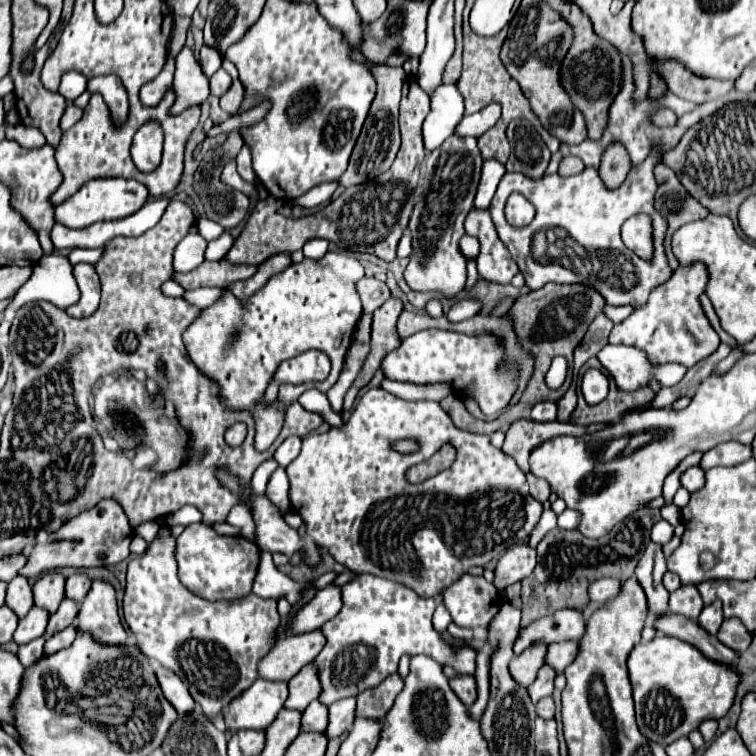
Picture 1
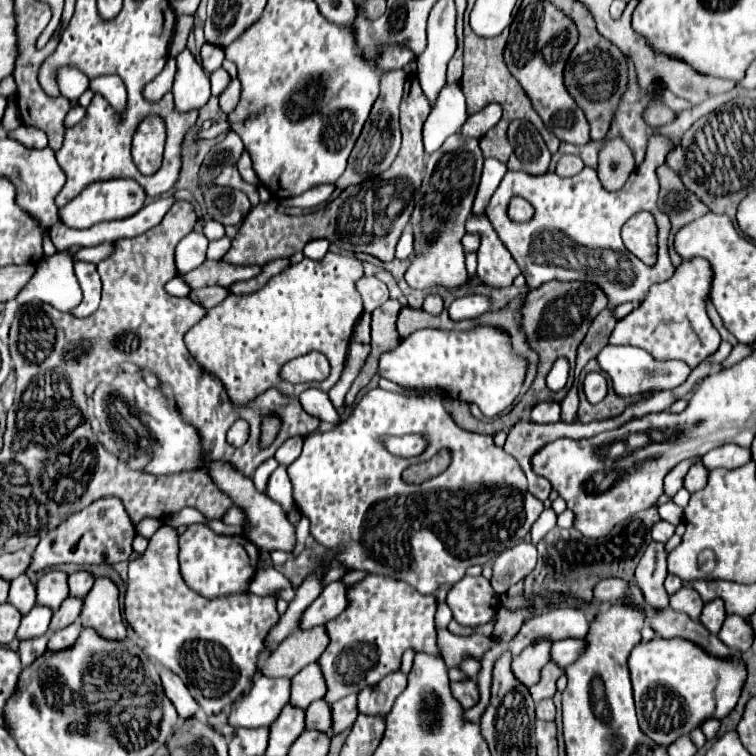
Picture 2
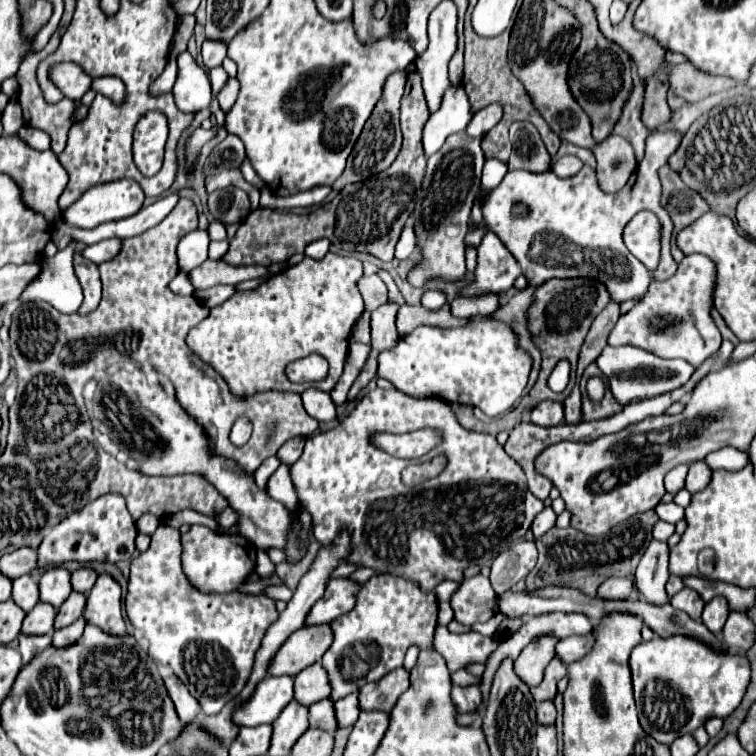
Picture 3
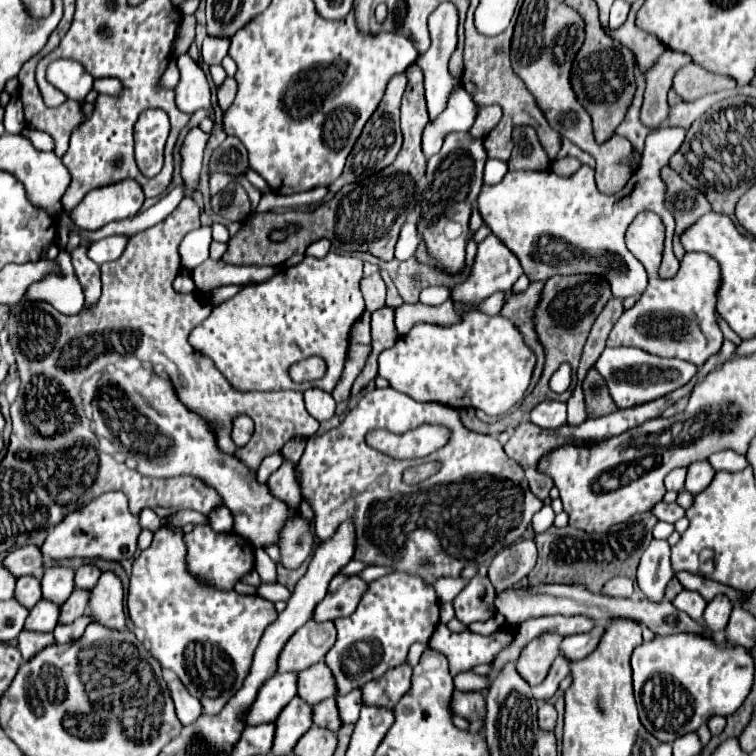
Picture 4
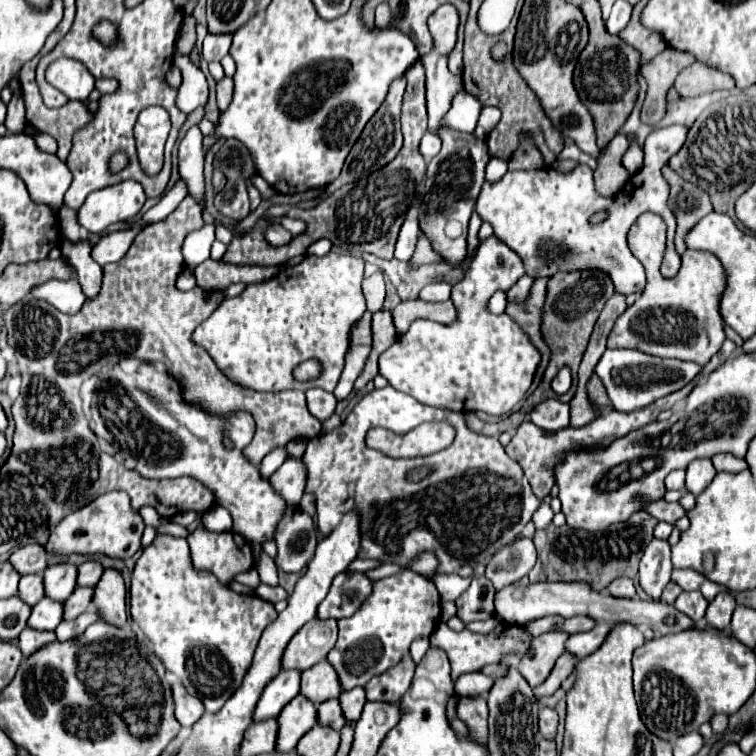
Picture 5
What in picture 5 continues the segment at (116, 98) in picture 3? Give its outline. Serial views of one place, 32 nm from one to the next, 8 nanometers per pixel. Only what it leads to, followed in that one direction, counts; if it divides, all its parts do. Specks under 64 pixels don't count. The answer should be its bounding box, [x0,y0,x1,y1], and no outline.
[95,78,118,94]

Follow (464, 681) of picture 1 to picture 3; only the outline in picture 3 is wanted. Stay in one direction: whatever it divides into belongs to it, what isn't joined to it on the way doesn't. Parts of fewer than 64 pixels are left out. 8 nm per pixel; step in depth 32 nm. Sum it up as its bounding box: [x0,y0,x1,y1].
[452,684,482,714]

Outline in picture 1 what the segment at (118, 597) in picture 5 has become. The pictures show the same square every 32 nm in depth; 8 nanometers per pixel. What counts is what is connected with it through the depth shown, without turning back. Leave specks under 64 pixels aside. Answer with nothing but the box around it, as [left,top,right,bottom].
[74,582,126,646]

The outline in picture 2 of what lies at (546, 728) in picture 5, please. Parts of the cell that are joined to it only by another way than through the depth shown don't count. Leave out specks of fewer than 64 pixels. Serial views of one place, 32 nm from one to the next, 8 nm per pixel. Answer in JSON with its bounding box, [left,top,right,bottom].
[536,698,556,720]

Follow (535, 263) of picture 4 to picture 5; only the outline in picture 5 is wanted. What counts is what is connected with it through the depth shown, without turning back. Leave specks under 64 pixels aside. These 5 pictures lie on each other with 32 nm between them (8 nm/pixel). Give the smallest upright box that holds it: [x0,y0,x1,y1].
[476,126,686,294]

